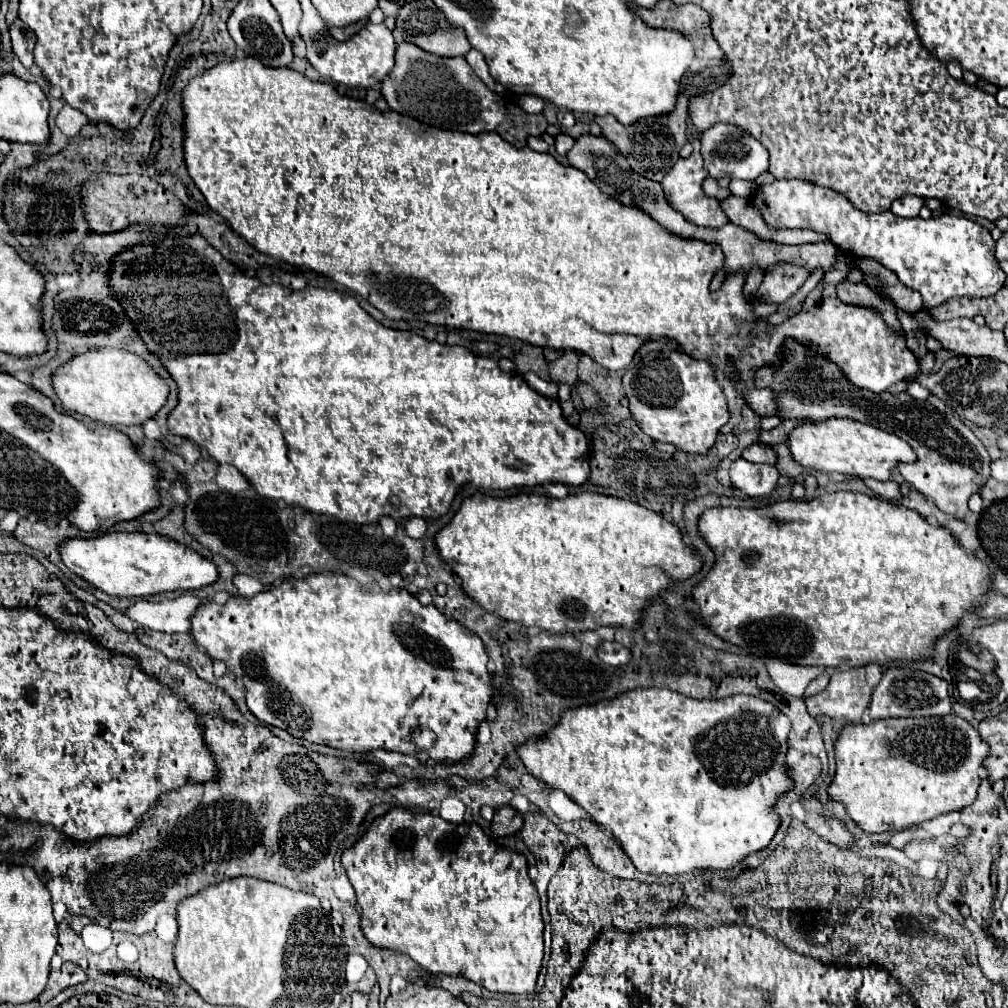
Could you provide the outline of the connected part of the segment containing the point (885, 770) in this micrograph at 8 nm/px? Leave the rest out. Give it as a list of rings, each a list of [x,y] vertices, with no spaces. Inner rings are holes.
[[[955,714],[941,718],[887,718],[873,720],[871,724],[847,724],[835,740],[837,772],[827,790],[833,802],[845,806],[847,816],[863,832],[905,830],[909,826],[927,822],[935,816],[963,810],[975,802],[979,788],[979,766],[989,754],[989,746],[981,740],[979,732]]]

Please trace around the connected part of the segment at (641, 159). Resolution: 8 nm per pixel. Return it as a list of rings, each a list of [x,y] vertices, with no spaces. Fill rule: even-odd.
[[[681,94],[675,104],[675,110],[669,114],[659,114],[659,116],[649,116],[641,118],[629,126],[623,126],[615,116],[599,116],[595,122],[601,126],[605,138],[613,142],[619,152],[627,158],[629,166],[639,172],[641,176],[647,176],[655,182],[661,182],[663,176],[673,168],[675,160],[679,160],[679,150],[687,142],[687,124],[688,124],[688,106],[689,97]]]

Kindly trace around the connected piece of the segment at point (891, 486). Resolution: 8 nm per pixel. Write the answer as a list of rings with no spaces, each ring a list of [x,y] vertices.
[[[865,478],[863,480],[879,498],[887,500],[887,502],[899,502],[901,500],[901,492],[899,492],[899,484],[893,482],[893,480],[887,480],[887,482],[879,482],[879,480],[871,480],[871,478]]]

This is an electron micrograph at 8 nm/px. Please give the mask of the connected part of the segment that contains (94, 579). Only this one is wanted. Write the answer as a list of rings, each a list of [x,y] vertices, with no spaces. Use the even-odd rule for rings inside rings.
[[[107,532],[95,538],[71,538],[59,544],[61,562],[89,586],[119,598],[143,598],[171,590],[193,590],[213,584],[217,568],[197,552],[159,534]]]

